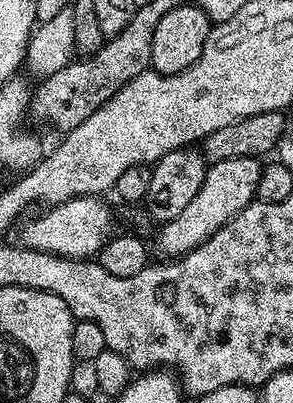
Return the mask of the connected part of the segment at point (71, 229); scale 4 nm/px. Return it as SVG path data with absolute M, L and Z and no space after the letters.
M75 196L69 202L50 205L46 210L40 211L43 212L40 216L22 221L18 229L18 243L25 248L52 252L55 256L68 256L70 260L98 257L99 251L113 232L113 212L103 202L98 196Z

